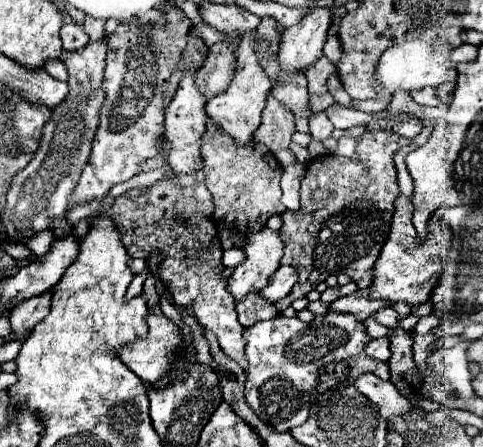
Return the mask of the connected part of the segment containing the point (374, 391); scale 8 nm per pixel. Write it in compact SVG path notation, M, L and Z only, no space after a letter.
M361 374L355 382L355 388L379 408L381 416L387 420L389 430L393 430L395 416L405 416L413 410L413 404L405 396L401 396L389 380L381 380L373 374Z

